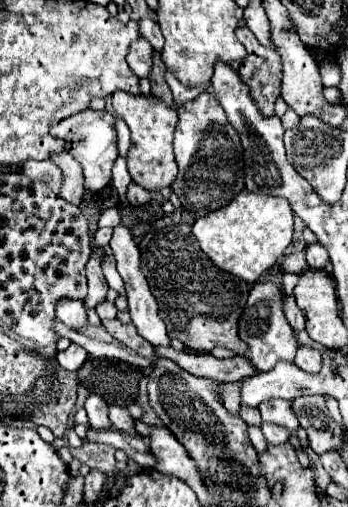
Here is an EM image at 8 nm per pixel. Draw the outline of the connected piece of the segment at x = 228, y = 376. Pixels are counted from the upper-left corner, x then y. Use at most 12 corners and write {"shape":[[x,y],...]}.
{"shape":[[157,349],[181,369],[223,381],[239,381],[259,371],[247,357],[217,359]]}

